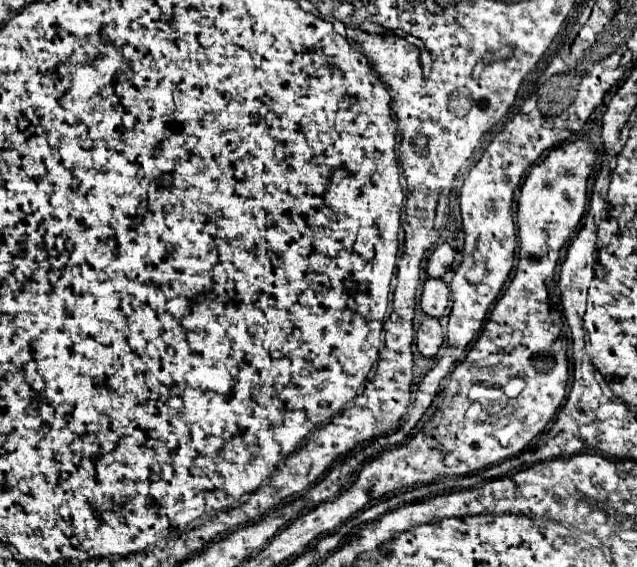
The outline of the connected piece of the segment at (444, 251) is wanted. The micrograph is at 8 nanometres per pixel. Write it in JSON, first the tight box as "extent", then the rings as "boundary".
{"extent":[427,243,455,279],"boundary":[[[447,243],[439,245],[433,251],[433,255],[429,257],[429,263],[427,263],[429,277],[437,277],[437,279],[443,277],[449,271],[451,263],[453,263],[453,255],[455,255],[455,251],[451,249],[451,245],[447,245]]]}

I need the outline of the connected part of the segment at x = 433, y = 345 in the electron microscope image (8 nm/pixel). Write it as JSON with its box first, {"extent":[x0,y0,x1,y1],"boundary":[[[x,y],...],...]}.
{"extent":[417,317,443,357],"boundary":[[[427,317],[421,327],[417,329],[417,349],[423,357],[437,355],[439,347],[443,343],[443,331],[435,317]]]}

